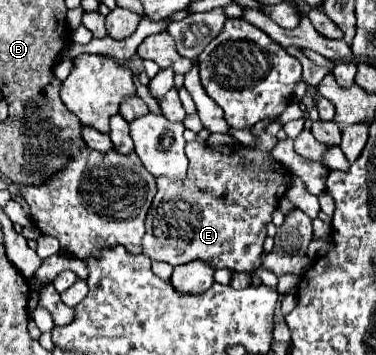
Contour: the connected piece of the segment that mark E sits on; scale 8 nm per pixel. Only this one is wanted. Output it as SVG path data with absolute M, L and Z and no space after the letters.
M261 131L257 135L255 147L243 147L237 155L221 155L207 145L197 141L187 143L185 153L189 157L189 173L185 181L157 179L157 195L149 207L145 219L143 235L143 253L151 261L165 261L169 265L183 265L193 259L211 261L215 269L227 267L233 271L253 271L261 265L263 241L267 237L265 225L271 221L273 209L279 205L281 197L289 185L289 173L277 163L269 153L277 145L277 137Z

